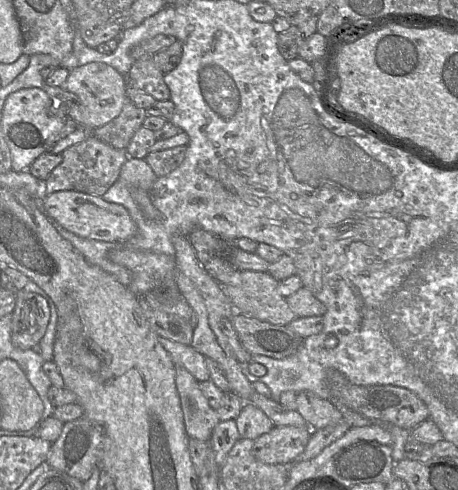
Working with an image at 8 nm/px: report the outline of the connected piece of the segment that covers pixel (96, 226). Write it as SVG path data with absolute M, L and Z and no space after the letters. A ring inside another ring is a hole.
M63 190L42 196L39 203L48 218L55 219L63 228L83 238L118 242L126 241L137 233L137 225L128 210L121 204L107 202L102 196Z

